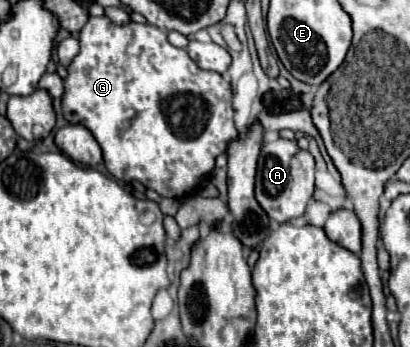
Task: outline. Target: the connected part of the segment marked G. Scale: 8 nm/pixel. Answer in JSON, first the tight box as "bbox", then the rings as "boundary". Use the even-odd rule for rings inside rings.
{"bbox":[61,16,237,198],"boundary":[[[91,16],[87,20],[87,24],[81,28],[79,32],[79,54],[71,60],[71,64],[67,66],[67,76],[63,78],[63,98],[61,98],[61,108],[63,108],[63,116],[69,124],[83,124],[99,142],[101,150],[103,150],[103,160],[107,170],[123,182],[131,182],[137,180],[141,182],[145,188],[155,190],[159,196],[167,196],[167,198],[183,198],[189,194],[197,192],[197,186],[201,184],[201,180],[215,168],[215,158],[219,154],[225,152],[227,142],[237,138],[237,128],[233,124],[233,108],[231,108],[231,84],[225,82],[221,78],[221,74],[217,72],[209,72],[209,70],[201,70],[185,50],[175,48],[167,42],[167,32],[151,26],[151,24],[137,24],[137,22],[127,22],[127,24],[115,24],[111,22],[107,16]]]}

